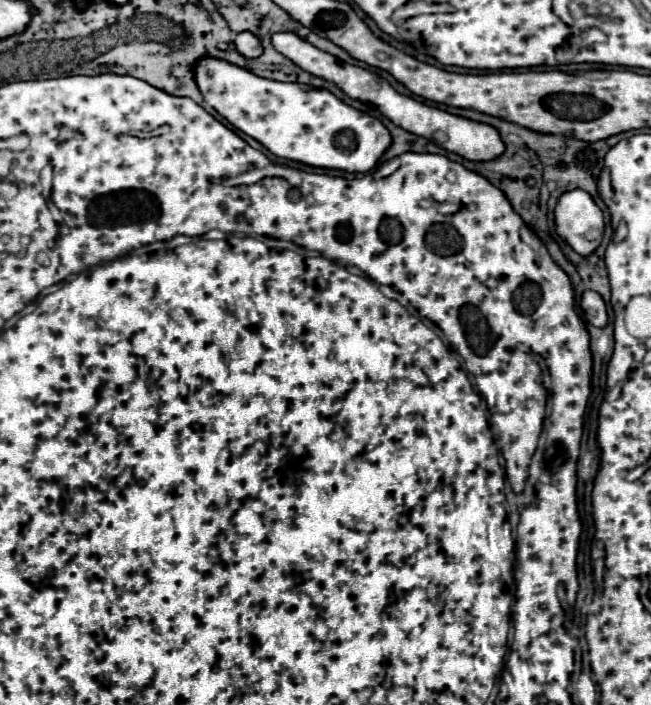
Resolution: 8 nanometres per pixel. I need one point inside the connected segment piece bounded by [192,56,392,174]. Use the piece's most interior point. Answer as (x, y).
(300, 123)

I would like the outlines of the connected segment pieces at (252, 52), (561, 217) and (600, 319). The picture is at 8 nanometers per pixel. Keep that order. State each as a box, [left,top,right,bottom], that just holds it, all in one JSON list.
[[234,32,264,58],[556,190,604,256],[582,290,608,328]]

